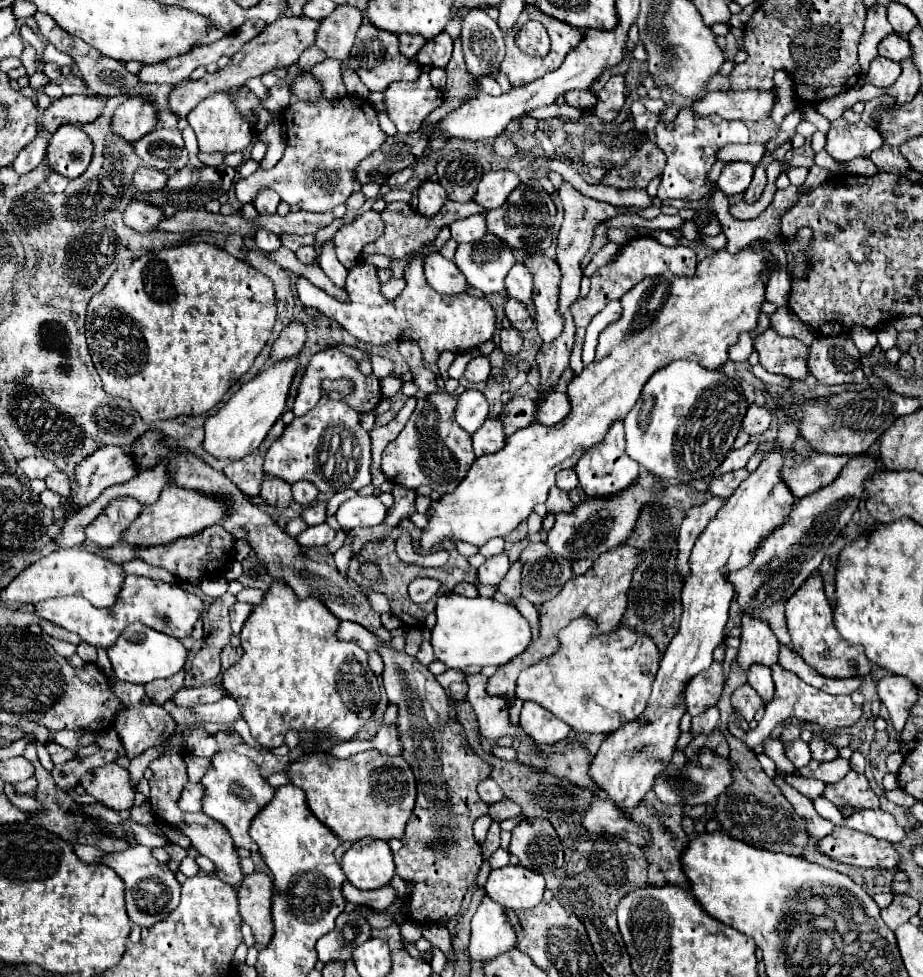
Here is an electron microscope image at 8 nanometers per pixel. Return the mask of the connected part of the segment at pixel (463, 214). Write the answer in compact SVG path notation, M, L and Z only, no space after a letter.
M450 199L444 203L444 209L440 209L440 213L436 217L422 217L417 210L410 207L410 203L404 203L404 201L388 203L386 209L380 213L380 217L382 217L382 221L386 225L384 235L380 239L376 239L374 243L366 245L360 255L378 253L378 255L386 255L386 257L392 257L392 259L404 259L406 255L416 253L420 247L434 243L434 239L436 239L436 235L440 233L442 227L448 227L448 225L452 225L458 219L466 219L466 217L480 215L480 213L486 213L486 209L482 205L476 205L476 203L460 205L460 203L450 201Z

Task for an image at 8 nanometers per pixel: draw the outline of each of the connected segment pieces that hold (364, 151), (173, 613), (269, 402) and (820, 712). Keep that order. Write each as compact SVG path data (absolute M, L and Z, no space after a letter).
M344 97L344 99L318 99L314 103L308 101L294 101L284 113L282 113L282 121L286 125L286 151L284 157L276 163L274 169L270 171L256 171L250 177L238 179L236 183L236 197L242 203L252 203L254 197L262 191L262 189L272 189L276 191L284 203L288 205L296 205L304 211L312 211L312 213L326 213L332 211L336 205L344 203L354 191L360 191L360 183L354 177L354 169L356 165L368 157L372 151L376 151L386 140L387 135L380 128L377 112L370 102L360 97Z
M128 575L124 579L124 589L120 591L120 597L116 599L116 605L112 609L96 609L94 605L88 605L88 601L84 601L82 597L60 597L60 599L52 599L52 601L42 601L42 603L36 603L34 609L36 609L36 613L40 613L40 617L44 617L68 631L78 633L82 637L82 641L108 649L116 641L116 637L122 633L122 629L136 621L160 631L160 633L172 635L176 639L190 637L194 623L200 619L200 615L204 611L204 603L198 595L188 593L180 585L168 585L168 583L162 583L156 579Z
M290 357L284 361L272 363L268 369L260 371L254 379L244 383L230 397L230 401L218 411L218 415L212 415L206 419L204 423L206 439L202 443L204 451L224 461L236 461L240 457L246 457L248 453L254 453L258 445L264 441L270 427L284 413L288 389L296 375L296 367L298 367L298 357Z
M774 663L770 669L772 669L772 679L776 683L776 693L774 693L774 699L766 705L766 713L764 713L762 721L758 723L758 727L742 731L742 729L736 729L734 725L730 725L730 733L736 739L740 739L750 751L754 751L754 747L758 747L770 735L770 731L778 723L782 723L784 719L788 719L788 717L796 717L796 719L802 719L802 721L818 723L826 731L836 731L836 729L842 729L844 723L852 725L852 723L858 721L862 709L852 703L850 695L828 695L828 693L824 693L824 691L820 691L820 689L816 689L816 687L800 681L800 677L796 677L796 673L784 669L778 663Z

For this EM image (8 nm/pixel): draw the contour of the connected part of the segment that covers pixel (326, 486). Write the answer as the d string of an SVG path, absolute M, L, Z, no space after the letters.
M324 397L306 415L296 417L290 425L286 425L282 437L272 443L264 457L264 471L282 477L290 485L300 479L308 479L320 489L320 493L336 493L340 489L358 491L360 487L370 483L370 437L362 429L358 413L352 407L348 407L344 401L330 401Z

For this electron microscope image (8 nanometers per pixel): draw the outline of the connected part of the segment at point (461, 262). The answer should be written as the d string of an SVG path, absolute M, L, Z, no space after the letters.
M486 233L474 245L458 245L454 263L472 287L482 293L500 293L504 289L504 277L516 259L504 241Z

